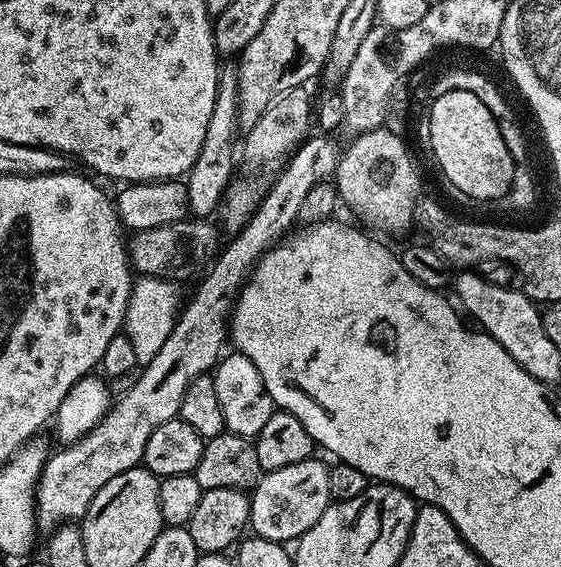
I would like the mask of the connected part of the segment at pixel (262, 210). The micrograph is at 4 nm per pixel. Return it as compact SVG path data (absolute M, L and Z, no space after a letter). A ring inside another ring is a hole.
M308 137L292 151L290 158L283 164L284 172L273 181L272 188L269 186L265 190L263 199L256 206L256 212L248 219L247 225L241 231L235 232L229 238L232 239L229 243L227 240L223 244L222 250L203 272L202 278L199 280L201 283L197 285L192 300L189 303L187 300L179 312L170 337L166 337L166 342L162 345L162 349L158 349L154 361L145 363L139 368L138 374L131 380L131 382L133 381L132 388L121 399L119 396L113 402L112 406L108 408L108 412L102 417L102 421L98 421L98 425L94 425L94 429L90 429L90 433L86 437L82 437L77 443L63 446L60 449L62 451L56 452L55 450L49 454L40 479L36 483L36 525L41 532L51 533L57 527L83 520L90 501L94 501L98 489L102 489L102 485L106 485L106 481L118 477L118 473L126 473L126 469L134 469L143 464L146 441L150 441L150 433L154 433L154 429L159 429L161 425L166 425L166 421L179 416L182 397L186 393L186 389L190 389L190 381L194 381L200 375L209 374L225 354L224 343L226 347L230 339L232 309L240 290L244 288L244 283L252 274L252 268L271 247L275 247L293 230L302 201L306 201L310 189L314 189L314 185L331 180L335 176L336 167L340 164L341 150L341 144L323 143L320 139Z

